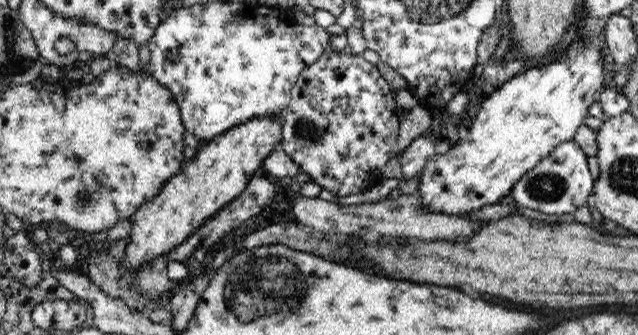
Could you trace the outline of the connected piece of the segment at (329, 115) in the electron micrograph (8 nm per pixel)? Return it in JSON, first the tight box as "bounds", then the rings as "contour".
{"bounds":[280,48,403,197],"contour":[[[328,48],[312,65],[306,66],[301,71],[298,79],[292,86],[290,104],[286,107],[284,116],[282,117],[282,141],[280,141],[282,150],[288,154],[290,159],[293,159],[294,162],[300,166],[300,171],[304,171],[304,173],[309,175],[310,181],[318,183],[321,188],[332,191],[336,197],[346,197],[347,195],[354,195],[355,193],[366,191],[370,186],[381,179],[382,168],[393,158],[395,153],[403,114],[403,112],[396,107],[395,93],[396,91],[388,84],[388,81],[378,72],[378,68],[367,60],[364,60],[362,55],[341,53],[340,50]]]}

